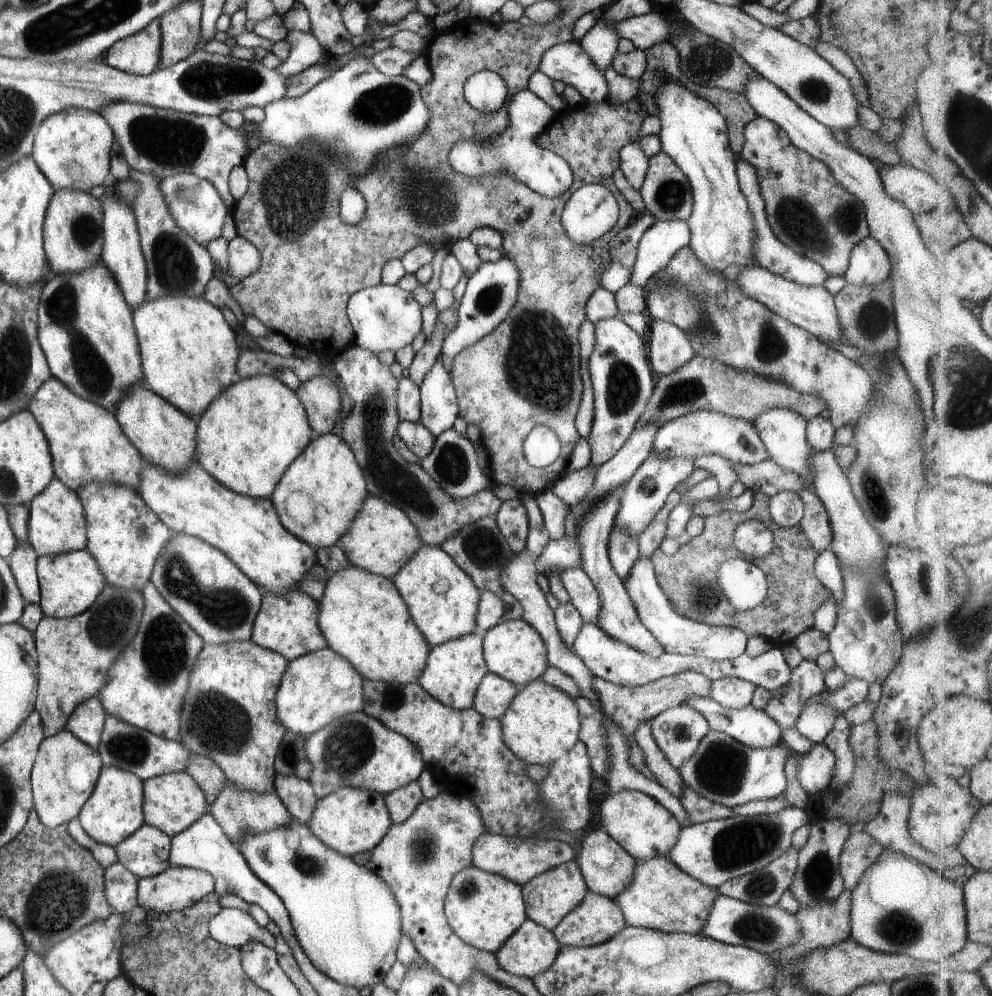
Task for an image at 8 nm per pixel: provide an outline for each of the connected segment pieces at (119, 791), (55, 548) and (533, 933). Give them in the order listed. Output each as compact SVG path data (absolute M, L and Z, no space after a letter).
M103 766L92 796L77 816L84 832L102 844L115 847L145 824L143 813L143 784L138 776L114 766Z
M60 479L48 484L29 505L28 539L38 556L56 556L64 552L86 549L87 524L82 501L75 490L68 488Z
M526 919L495 956L506 972L532 979L552 966L560 948L552 931Z

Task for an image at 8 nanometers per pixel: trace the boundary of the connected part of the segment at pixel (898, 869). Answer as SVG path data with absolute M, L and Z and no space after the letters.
M884 851L864 870L851 901L850 936L870 950L939 961L958 955L970 942L962 870L936 871L916 858Z

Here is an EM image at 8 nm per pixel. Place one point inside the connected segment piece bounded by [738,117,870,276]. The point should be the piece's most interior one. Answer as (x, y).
(808, 209)

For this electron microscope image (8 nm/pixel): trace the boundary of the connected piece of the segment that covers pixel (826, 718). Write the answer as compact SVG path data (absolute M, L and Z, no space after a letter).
M812 703L801 710L796 726L802 736L822 743L836 724L840 710L826 703Z

